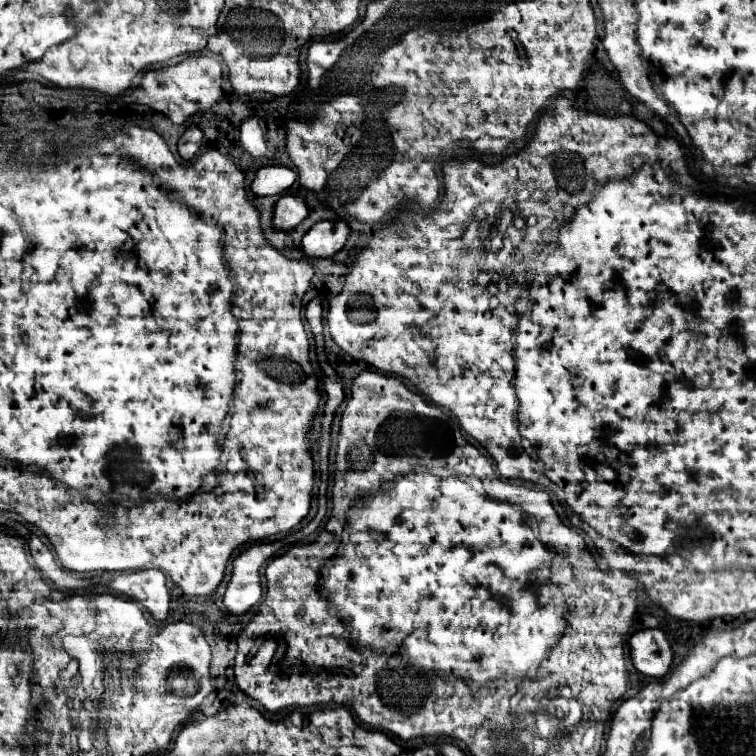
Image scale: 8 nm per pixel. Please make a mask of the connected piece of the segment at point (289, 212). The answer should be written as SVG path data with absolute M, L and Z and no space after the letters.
M285 195L277 201L273 211L273 229L275 231L291 231L307 217L307 205L301 197Z

